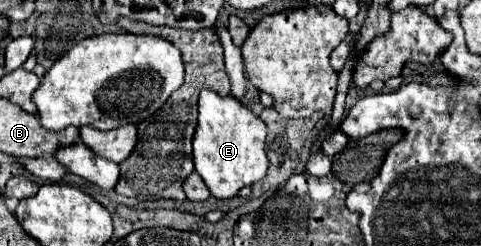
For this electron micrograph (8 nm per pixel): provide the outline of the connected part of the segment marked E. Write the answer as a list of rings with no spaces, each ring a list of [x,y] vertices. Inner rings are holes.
[[[211,89],[199,95],[199,123],[193,135],[195,171],[201,175],[211,195],[217,199],[235,197],[245,185],[253,185],[267,175],[265,123],[233,97],[221,97]]]

